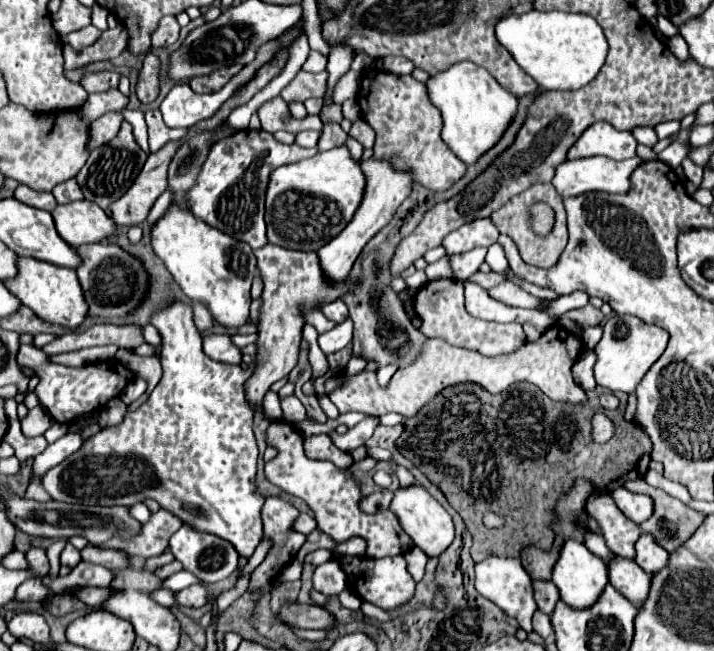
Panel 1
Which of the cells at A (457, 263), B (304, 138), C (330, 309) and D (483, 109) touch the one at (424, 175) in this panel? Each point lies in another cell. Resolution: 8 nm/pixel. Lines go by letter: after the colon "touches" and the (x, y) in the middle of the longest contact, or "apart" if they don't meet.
A: apart
B: apart
C: apart
D: touches (441, 126)

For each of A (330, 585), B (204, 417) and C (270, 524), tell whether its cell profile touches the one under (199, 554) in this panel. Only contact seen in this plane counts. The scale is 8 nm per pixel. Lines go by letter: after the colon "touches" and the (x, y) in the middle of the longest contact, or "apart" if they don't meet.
A: apart
B: touches (214, 535)
C: apart

